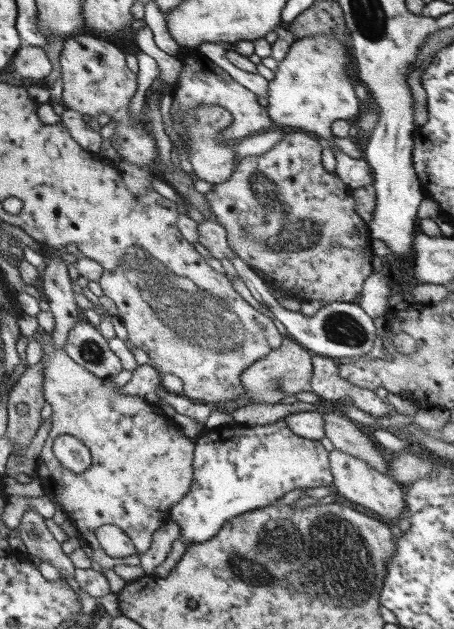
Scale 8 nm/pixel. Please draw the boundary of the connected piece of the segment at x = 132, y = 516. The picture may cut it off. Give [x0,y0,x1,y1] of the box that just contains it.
[31,328,195,569]

